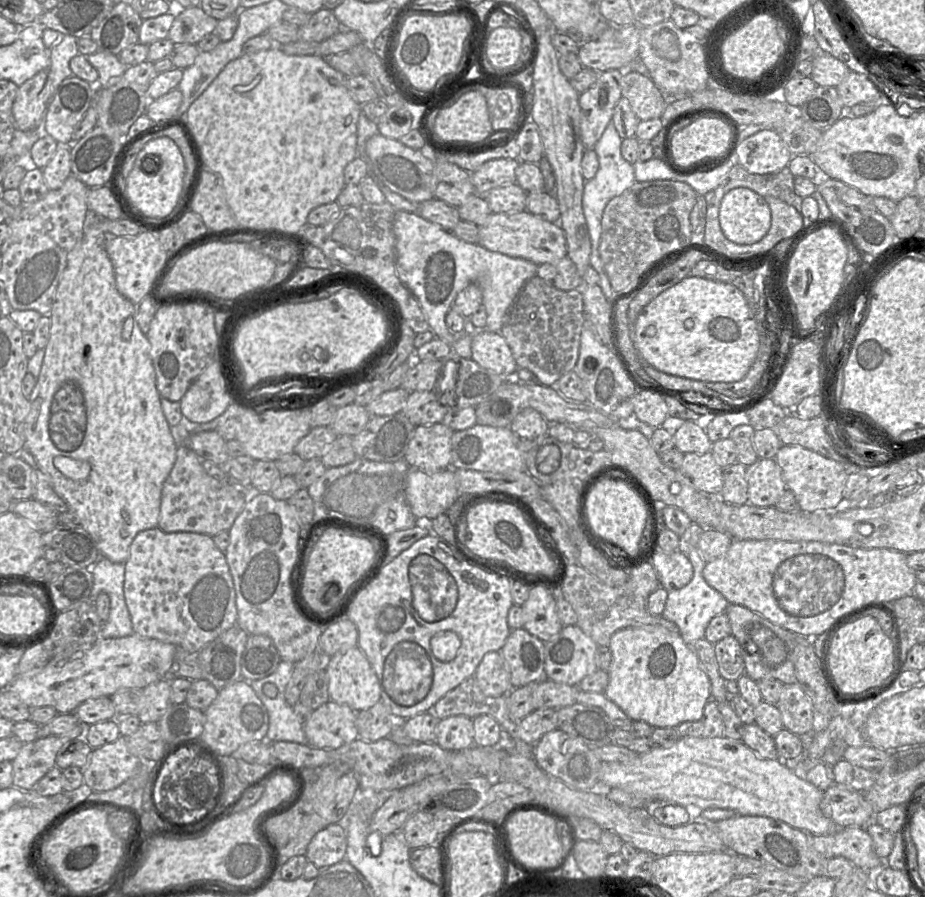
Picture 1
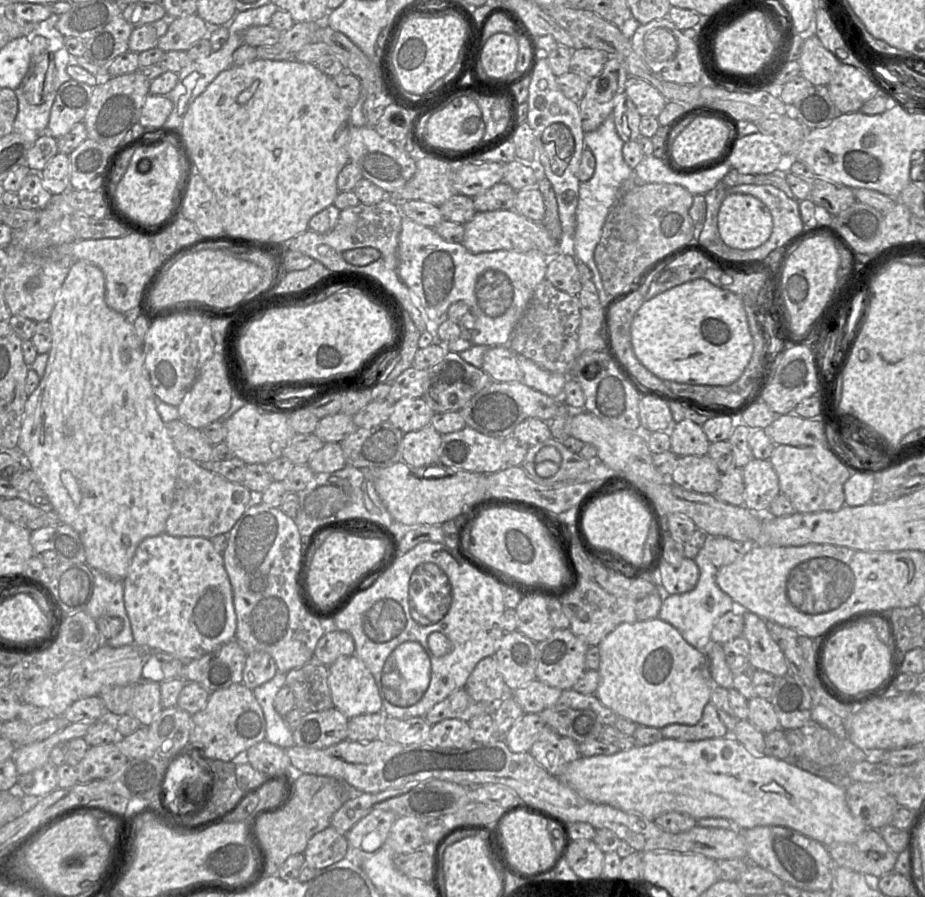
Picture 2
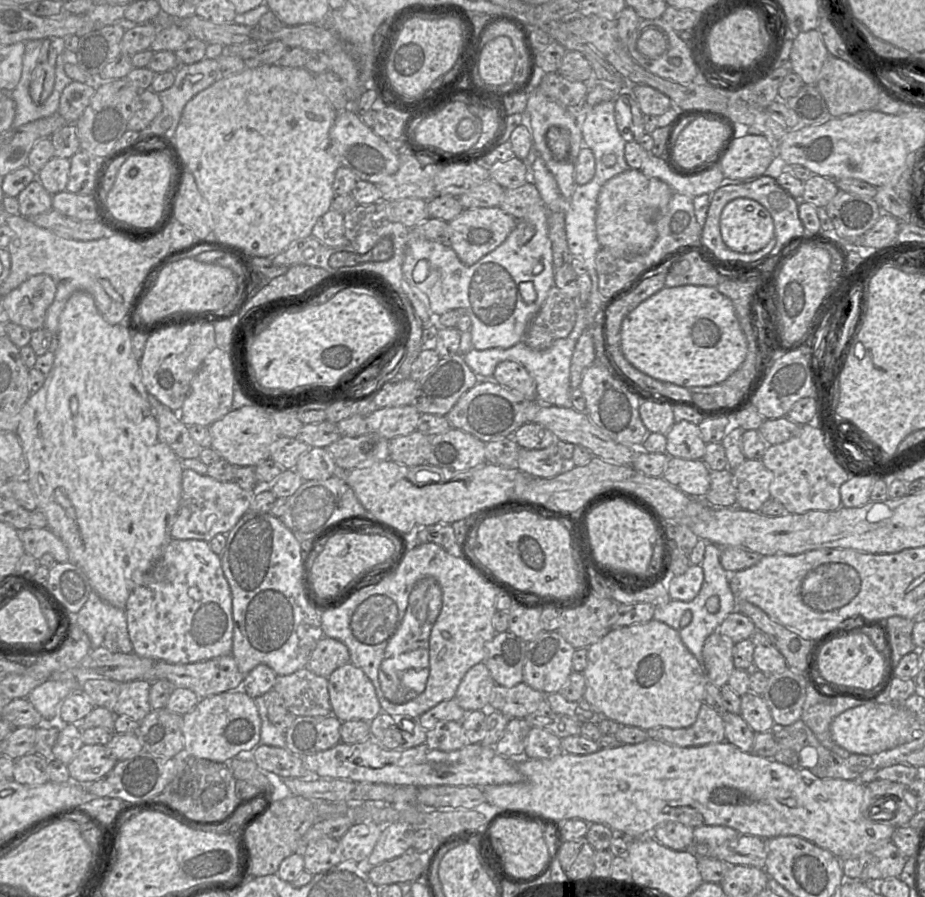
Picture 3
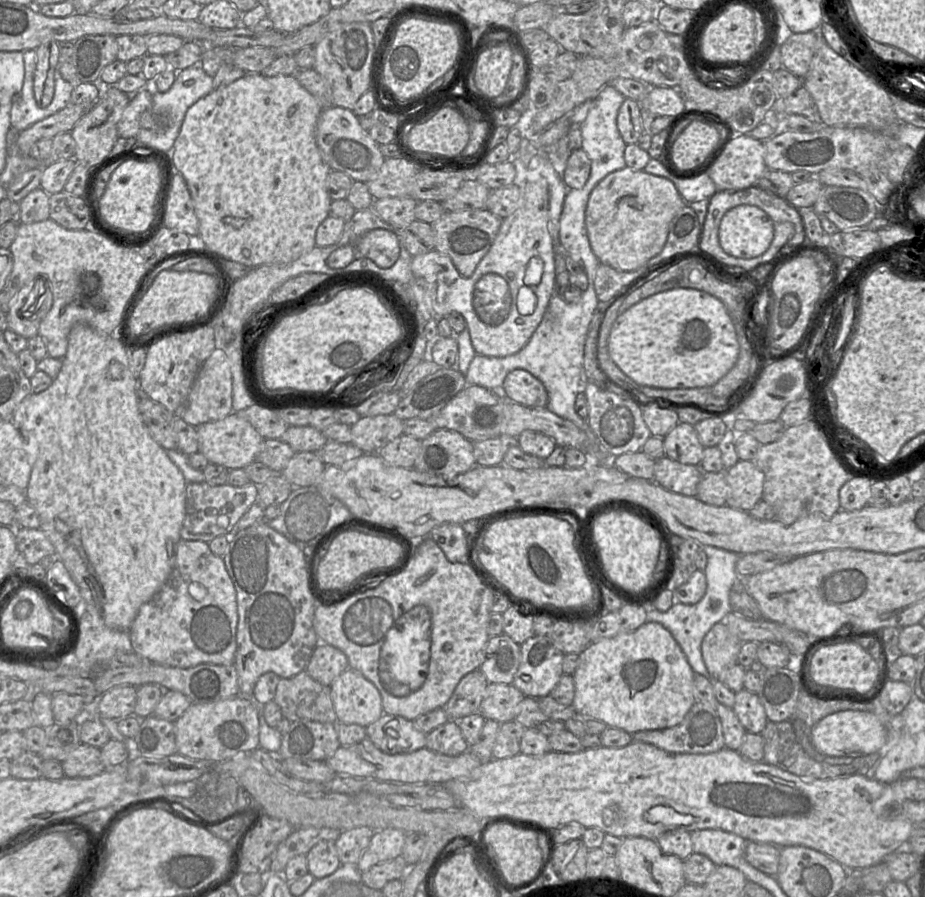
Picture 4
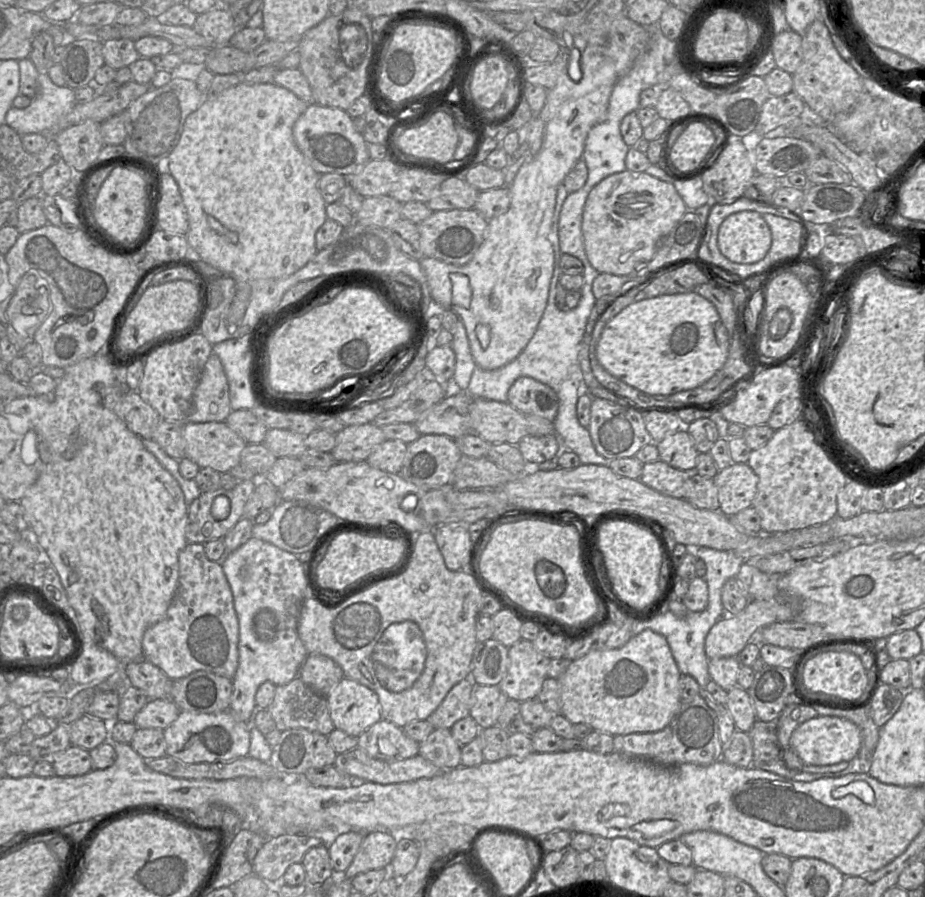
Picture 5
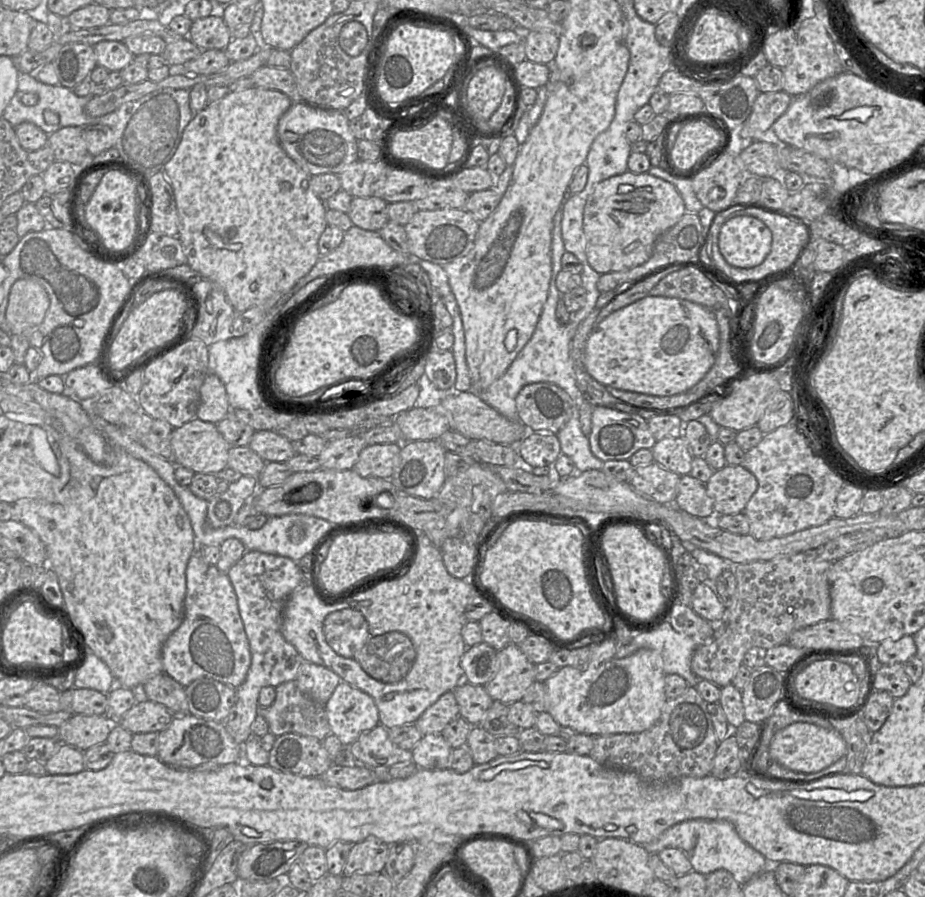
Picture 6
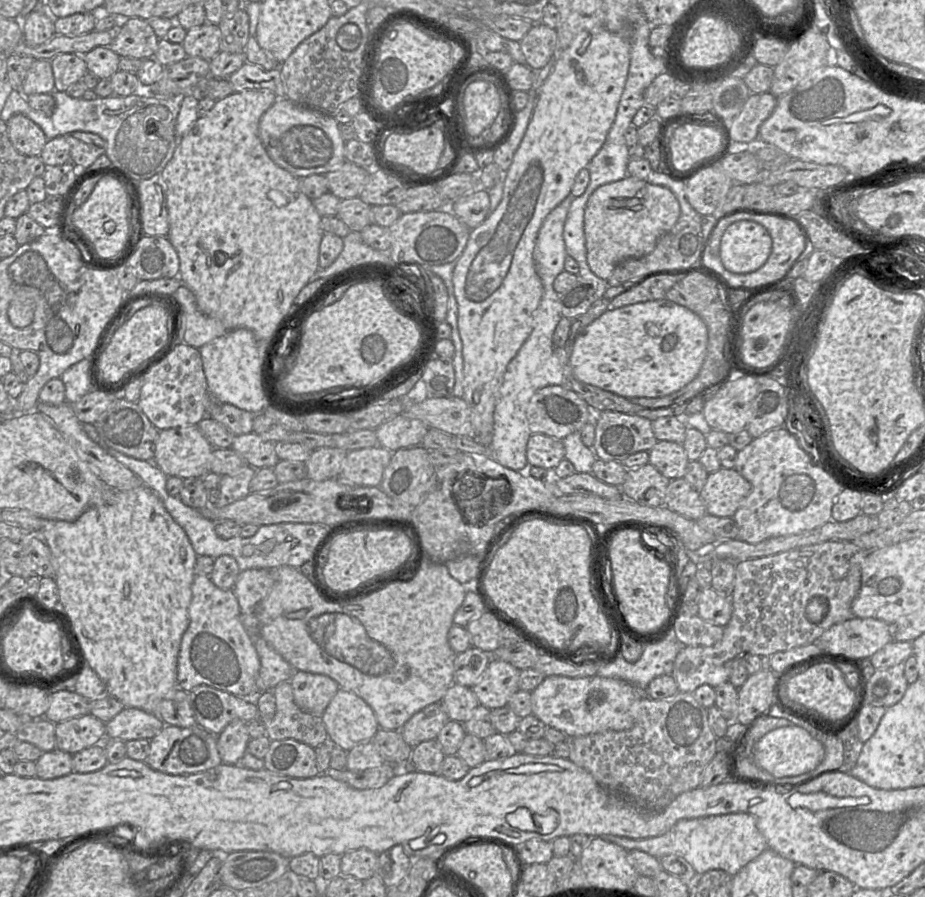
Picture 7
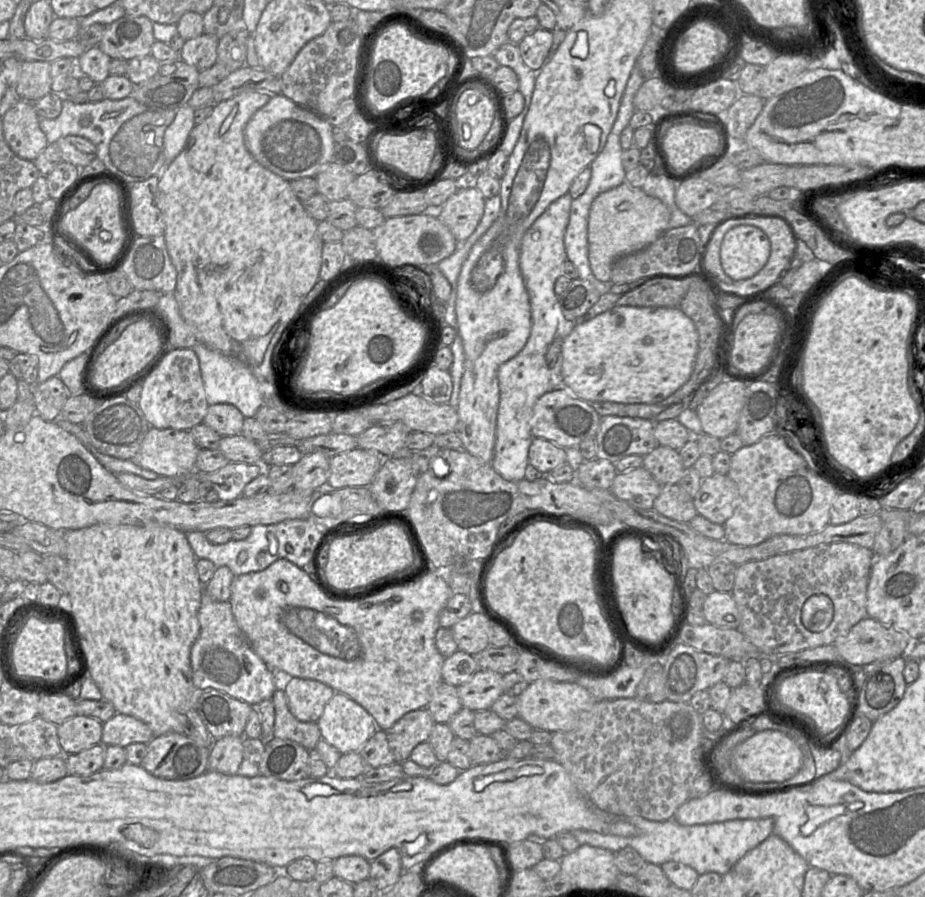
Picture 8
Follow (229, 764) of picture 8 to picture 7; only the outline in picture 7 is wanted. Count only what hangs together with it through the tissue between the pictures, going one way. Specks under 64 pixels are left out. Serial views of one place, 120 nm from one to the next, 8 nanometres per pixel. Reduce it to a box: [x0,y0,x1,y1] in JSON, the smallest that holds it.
[217,720,250,765]

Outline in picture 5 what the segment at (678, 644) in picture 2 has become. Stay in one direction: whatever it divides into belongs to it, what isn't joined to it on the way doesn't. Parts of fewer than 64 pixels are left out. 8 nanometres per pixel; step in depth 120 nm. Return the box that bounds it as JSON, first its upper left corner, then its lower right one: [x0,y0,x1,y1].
[557,629,681,736]

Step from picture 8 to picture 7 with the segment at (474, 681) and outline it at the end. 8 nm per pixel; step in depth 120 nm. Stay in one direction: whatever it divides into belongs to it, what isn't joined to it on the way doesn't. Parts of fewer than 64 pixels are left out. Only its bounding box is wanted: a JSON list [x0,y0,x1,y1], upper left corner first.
[472,659,520,710]

